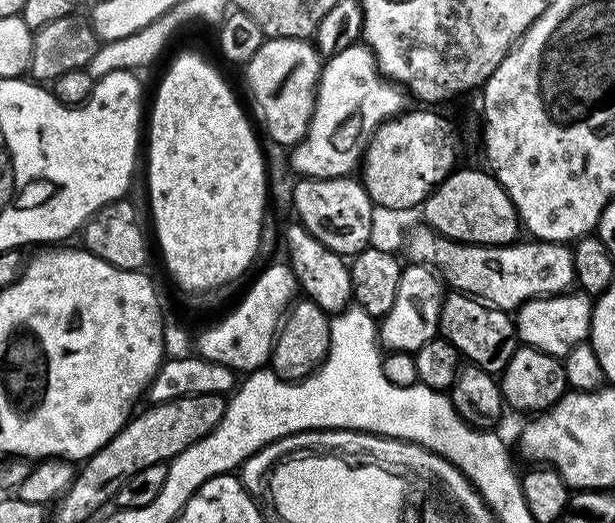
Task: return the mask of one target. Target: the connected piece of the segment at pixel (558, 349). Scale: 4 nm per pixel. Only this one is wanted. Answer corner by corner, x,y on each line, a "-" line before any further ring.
565,290
559,294
542,295
525,301
514,316
519,343
551,356
567,356
575,344
583,344
589,339
593,303
593,297
579,290

